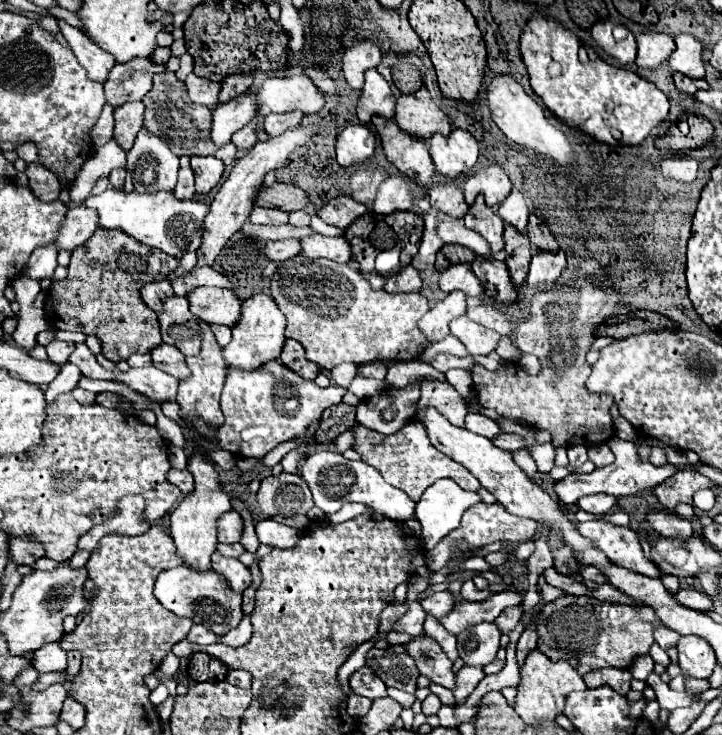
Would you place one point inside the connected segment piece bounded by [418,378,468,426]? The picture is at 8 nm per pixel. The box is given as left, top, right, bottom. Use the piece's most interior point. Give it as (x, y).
(442, 396)

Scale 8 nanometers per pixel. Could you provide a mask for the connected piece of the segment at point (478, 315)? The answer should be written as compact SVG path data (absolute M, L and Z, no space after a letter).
M476 306L476 308L468 308L466 316L498 334L510 334L512 328L510 328L510 320L496 308L492 306Z

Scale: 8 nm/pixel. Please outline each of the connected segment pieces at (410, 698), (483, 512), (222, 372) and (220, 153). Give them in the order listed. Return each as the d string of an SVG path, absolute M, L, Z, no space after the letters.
M388 687L387 692L388 696L394 698L403 708L411 708L412 704L416 700L414 695L397 688Z
M478 502L478 504L470 506L464 512L462 522L460 522L460 526L456 530L446 534L432 550L426 552L426 566L428 568L442 568L442 566L446 566L446 562L452 558L454 550L460 548L462 544L468 544L470 548L482 548L492 544L492 542L522 542L522 540L530 540L530 538L534 538L536 528L538 528L538 524L534 520L518 518L518 516L508 514L508 510L502 504L498 504L498 502L496 504Z
M196 320L200 330L202 330L202 350L198 356L188 356L186 364L190 368L190 378L180 382L178 388L178 404L180 404L180 416L200 416L212 426L220 426L224 422L222 410L220 410L220 394L222 394L222 384L226 376L226 362L222 356L222 348L216 344L216 338L212 336L212 330L206 322Z
M230 142L230 144L222 146L222 148L218 148L214 156L216 156L216 158L220 158L226 166L232 166L232 164L236 162L236 146Z

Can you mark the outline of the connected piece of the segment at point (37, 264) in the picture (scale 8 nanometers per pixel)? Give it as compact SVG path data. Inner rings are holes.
M44 246L44 248L36 248L36 252L32 252L28 264L26 264L26 272L32 280L42 282L44 278L52 278L54 270L56 270L56 246Z

